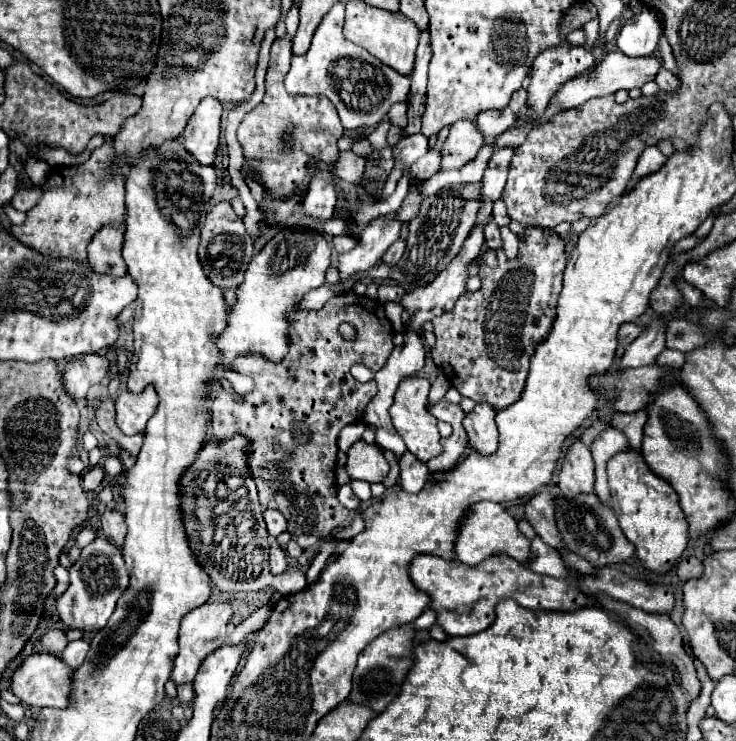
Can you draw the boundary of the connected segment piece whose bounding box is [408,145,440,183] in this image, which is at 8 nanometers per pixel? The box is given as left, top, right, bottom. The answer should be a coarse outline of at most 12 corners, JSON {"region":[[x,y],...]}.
{"region":[[434,145],[410,167],[412,181],[426,181],[440,171],[440,151]]}

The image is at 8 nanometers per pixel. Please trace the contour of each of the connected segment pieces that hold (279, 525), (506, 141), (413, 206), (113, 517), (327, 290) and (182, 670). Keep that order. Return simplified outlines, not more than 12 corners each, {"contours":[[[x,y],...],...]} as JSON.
{"contours":[[[264,511],[266,529],[272,537],[286,531],[286,519],[280,511]],[[608,53],[570,79],[546,113],[496,137],[494,151],[520,145],[534,127],[592,97],[654,81],[662,61]],[[408,193],[394,213],[402,223],[412,221],[420,209],[418,193]],[[106,509],[102,531],[120,549],[126,535],[124,513]],[[324,283],[306,293],[298,309],[320,309],[334,297],[336,285]],[[212,601],[180,623],[172,681],[194,681],[200,661],[224,645],[230,603]]]}

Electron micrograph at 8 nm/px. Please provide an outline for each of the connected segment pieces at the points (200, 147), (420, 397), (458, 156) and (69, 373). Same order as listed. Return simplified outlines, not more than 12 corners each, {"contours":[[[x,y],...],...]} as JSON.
{"contours":[[[200,101],[182,133],[184,149],[212,165],[222,103]],[[406,377],[390,407],[394,429],[422,463],[442,453],[426,401],[431,383]],[[456,121],[442,147],[442,169],[460,169],[478,155],[476,121]],[[100,353],[74,359],[62,371],[68,393],[84,399],[110,367]]]}

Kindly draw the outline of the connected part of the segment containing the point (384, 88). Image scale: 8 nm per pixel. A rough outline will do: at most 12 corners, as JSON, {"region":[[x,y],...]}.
{"region":[[344,5],[292,57],[288,93],[326,95],[368,135],[410,79],[342,35]]}

